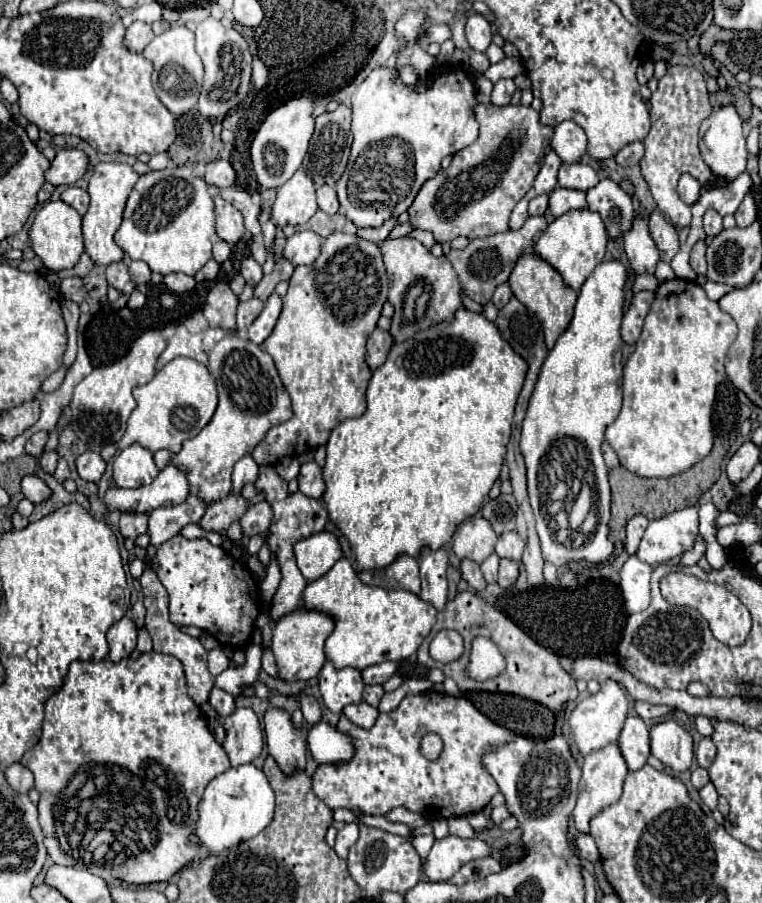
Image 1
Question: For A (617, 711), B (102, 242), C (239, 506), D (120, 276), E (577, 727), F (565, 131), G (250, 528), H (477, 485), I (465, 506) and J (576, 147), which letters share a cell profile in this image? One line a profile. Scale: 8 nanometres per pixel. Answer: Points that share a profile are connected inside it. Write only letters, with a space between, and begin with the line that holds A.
A E
B
C
D
F J
G
H I

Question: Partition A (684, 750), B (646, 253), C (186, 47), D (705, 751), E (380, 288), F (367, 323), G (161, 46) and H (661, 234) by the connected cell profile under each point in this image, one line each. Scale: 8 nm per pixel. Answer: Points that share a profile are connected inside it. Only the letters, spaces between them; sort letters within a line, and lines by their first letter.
A
B
C G
D
E F
H

